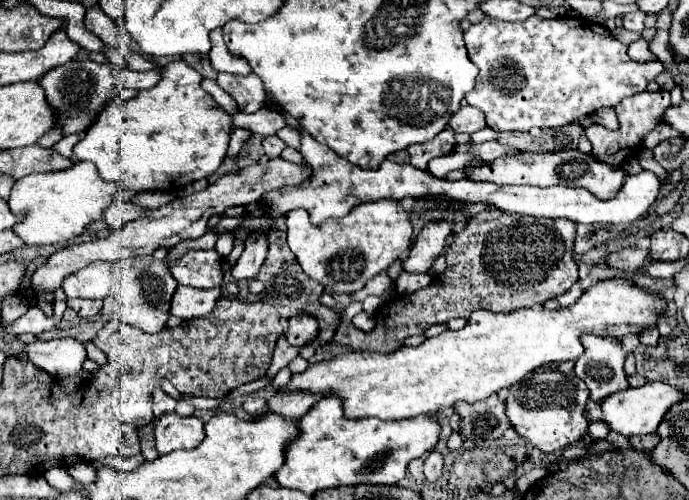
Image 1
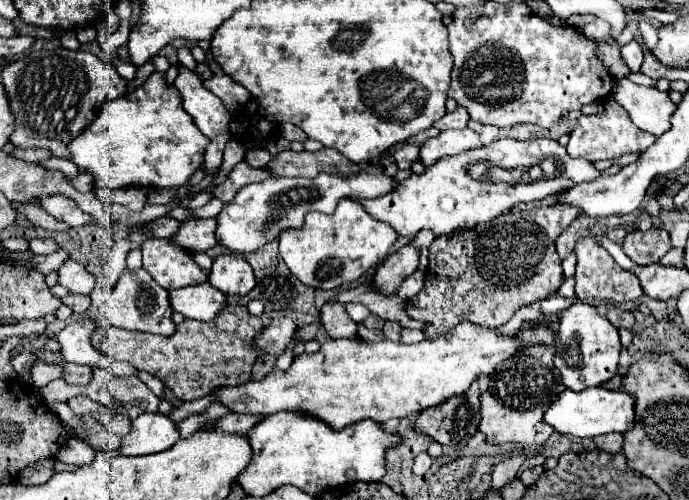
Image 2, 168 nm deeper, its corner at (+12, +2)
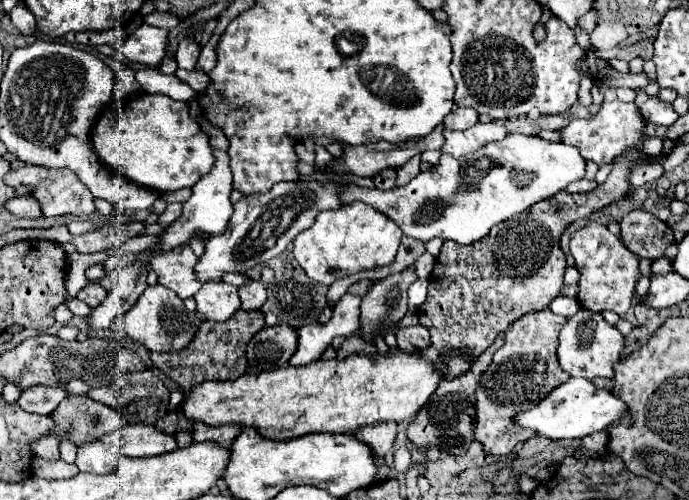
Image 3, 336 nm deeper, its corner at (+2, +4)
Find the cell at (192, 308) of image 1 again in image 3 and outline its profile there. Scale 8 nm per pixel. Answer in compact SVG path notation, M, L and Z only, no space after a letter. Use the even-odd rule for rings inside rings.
M202 284L202 288L194 294L198 304L198 312L206 320L224 322L236 310L240 310L240 296L238 288L232 284Z

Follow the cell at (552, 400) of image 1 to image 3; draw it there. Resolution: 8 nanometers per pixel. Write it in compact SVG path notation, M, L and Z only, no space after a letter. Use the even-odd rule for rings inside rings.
M550 308L530 312L512 322L504 346L494 354L490 368L482 374L476 392L476 428L474 440L478 440L486 454L506 456L516 446L516 430L512 426L514 412L532 408L536 400L542 400L554 384L562 384L570 376L560 368L556 358L558 334L566 324L564 316L556 316Z

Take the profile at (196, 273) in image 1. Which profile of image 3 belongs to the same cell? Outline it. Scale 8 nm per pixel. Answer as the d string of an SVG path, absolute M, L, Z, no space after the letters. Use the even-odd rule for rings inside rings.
M188 246L156 254L152 270L158 274L158 284L174 290L180 298L194 296L200 290L198 280L194 280L194 260L198 258Z

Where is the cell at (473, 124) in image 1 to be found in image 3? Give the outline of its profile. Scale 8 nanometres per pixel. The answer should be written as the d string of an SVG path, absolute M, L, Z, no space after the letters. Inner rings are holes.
M454 108L446 118L444 118L444 128L452 130L468 130L478 122L478 112L474 108Z

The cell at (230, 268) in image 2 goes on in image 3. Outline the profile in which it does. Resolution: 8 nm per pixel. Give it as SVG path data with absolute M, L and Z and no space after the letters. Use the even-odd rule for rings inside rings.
M250 280L246 288L240 288L240 298L242 298L242 310L256 312L266 302L266 288L260 280Z

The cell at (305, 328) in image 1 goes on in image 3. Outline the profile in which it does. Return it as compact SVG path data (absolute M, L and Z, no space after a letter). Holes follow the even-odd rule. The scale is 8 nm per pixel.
M276 324L272 328L262 328L256 332L246 348L246 358L250 368L256 372L274 370L286 366L296 352L298 334L286 324Z

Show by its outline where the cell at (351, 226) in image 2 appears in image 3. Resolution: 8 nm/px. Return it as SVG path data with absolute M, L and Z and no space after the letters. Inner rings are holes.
M354 202L338 210L320 212L312 228L300 232L294 240L294 258L308 278L330 286L338 278L392 264L400 238L402 230L388 216L364 202Z

